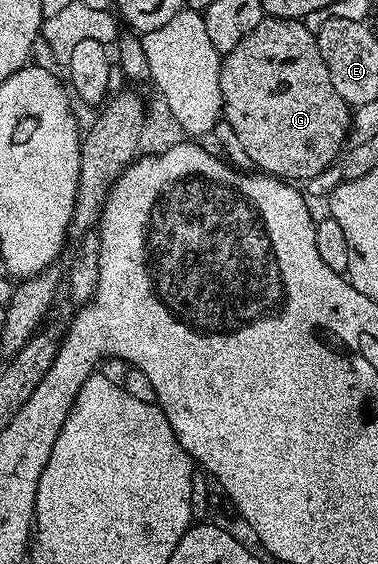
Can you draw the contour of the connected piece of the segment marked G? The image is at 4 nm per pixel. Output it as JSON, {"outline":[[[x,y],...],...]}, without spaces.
{"outline":[[[263,17],[262,22],[223,57],[220,92],[222,114],[239,148],[254,165],[251,167],[272,178],[312,179],[331,169],[347,145],[352,107],[340,100],[336,88],[332,88],[332,76],[328,76],[328,68],[320,56],[316,34],[309,31],[302,20]]]}

